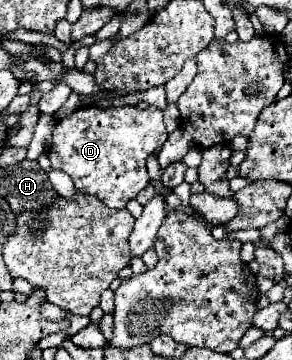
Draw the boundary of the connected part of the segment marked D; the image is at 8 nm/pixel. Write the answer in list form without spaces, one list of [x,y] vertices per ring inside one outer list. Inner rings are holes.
[[[152,105],[148,109],[116,107],[116,109],[106,109],[106,111],[98,107],[80,107],[56,123],[48,157],[54,169],[60,169],[70,175],[78,191],[98,197],[110,209],[124,209],[126,203],[134,199],[138,191],[150,183],[150,177],[146,171],[146,159],[156,151],[158,145],[166,141],[166,137],[168,133],[162,123],[162,111],[158,111]]]

